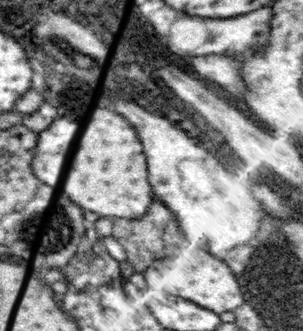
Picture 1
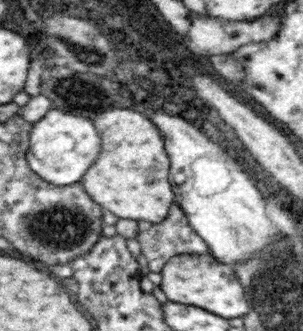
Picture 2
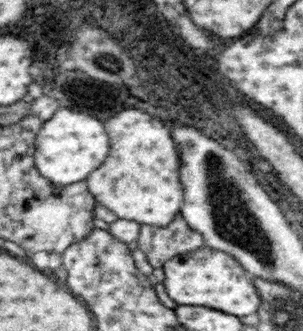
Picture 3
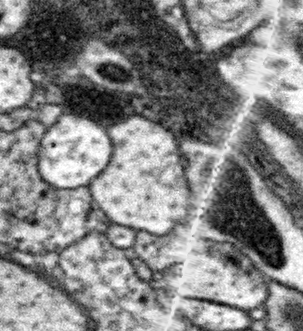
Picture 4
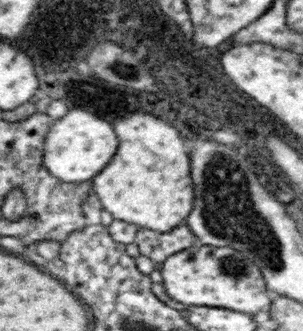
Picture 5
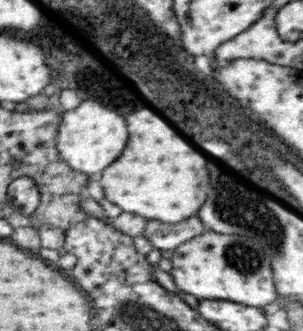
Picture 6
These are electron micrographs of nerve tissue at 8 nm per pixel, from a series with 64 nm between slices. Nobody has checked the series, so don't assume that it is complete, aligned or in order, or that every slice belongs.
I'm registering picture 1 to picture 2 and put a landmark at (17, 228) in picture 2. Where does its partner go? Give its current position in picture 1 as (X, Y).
(24, 236)

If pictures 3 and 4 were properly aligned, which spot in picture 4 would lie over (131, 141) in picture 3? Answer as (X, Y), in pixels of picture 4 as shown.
(130, 147)

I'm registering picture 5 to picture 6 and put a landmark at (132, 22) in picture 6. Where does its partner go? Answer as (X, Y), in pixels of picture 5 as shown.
(144, 8)

